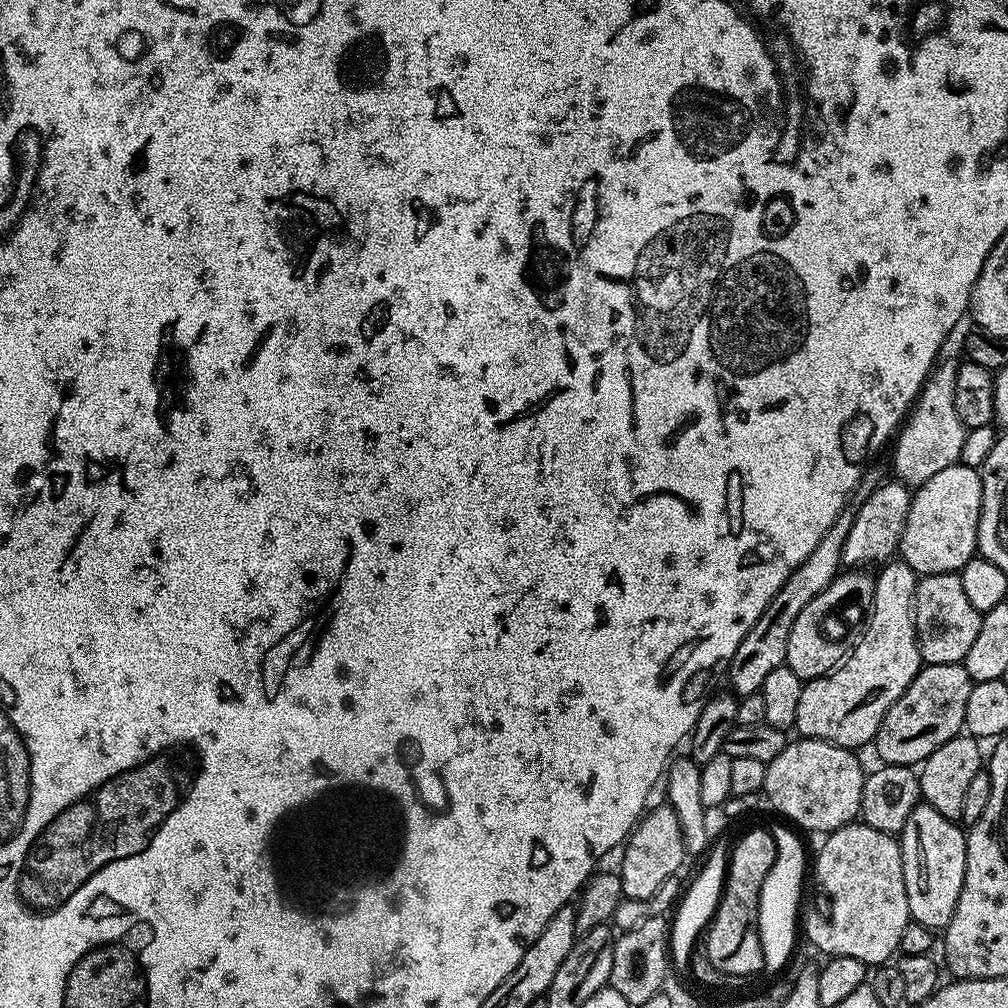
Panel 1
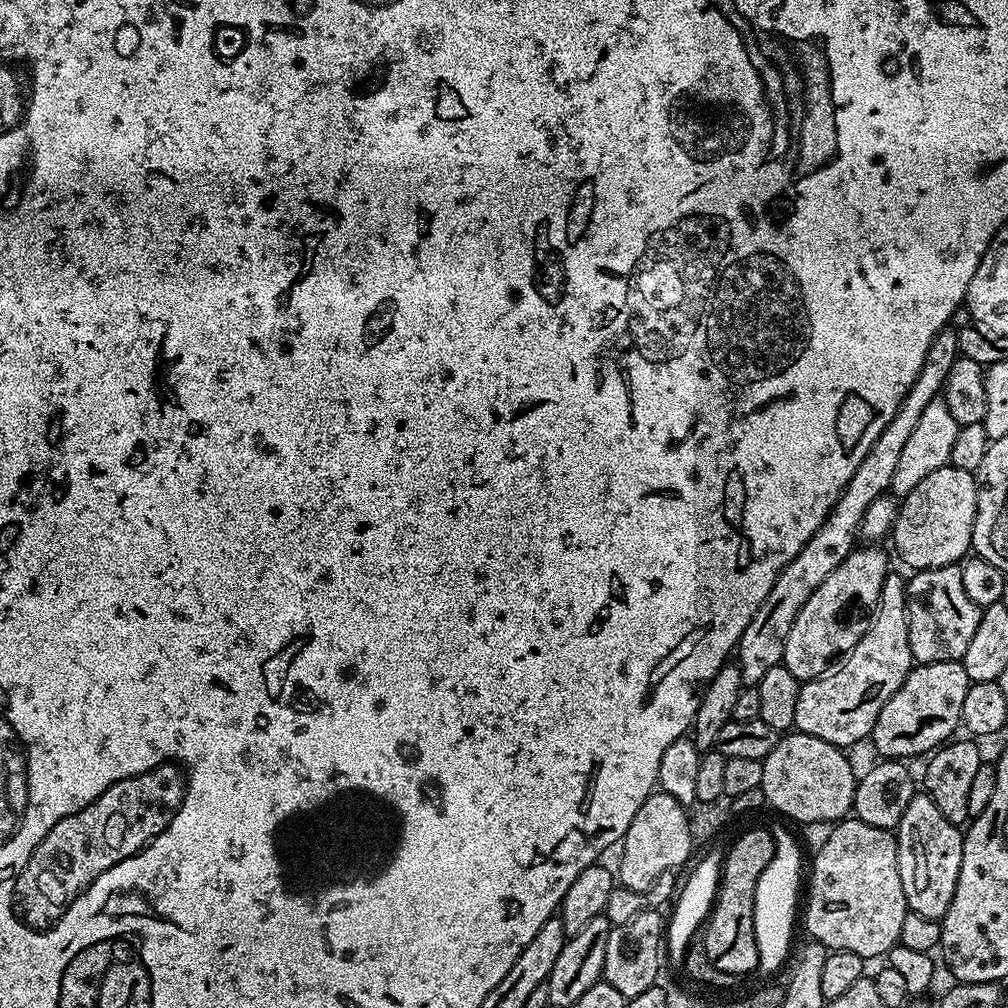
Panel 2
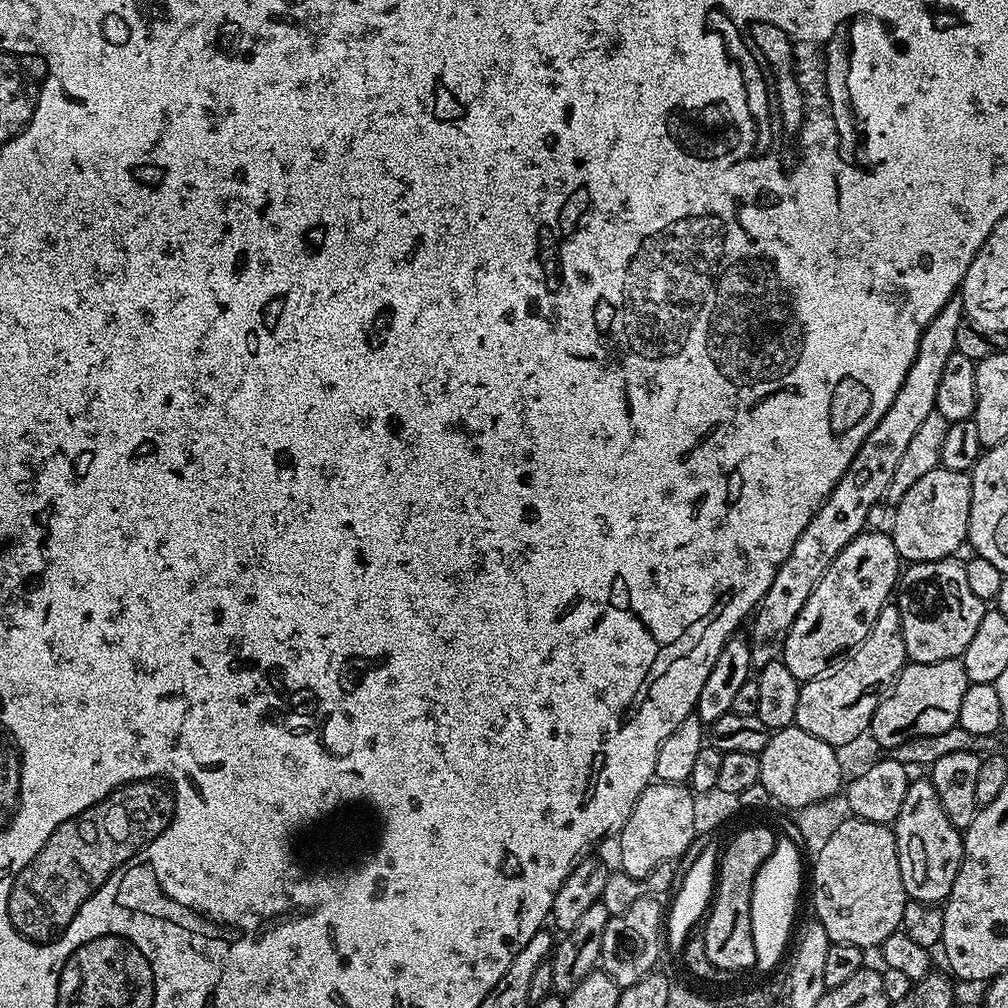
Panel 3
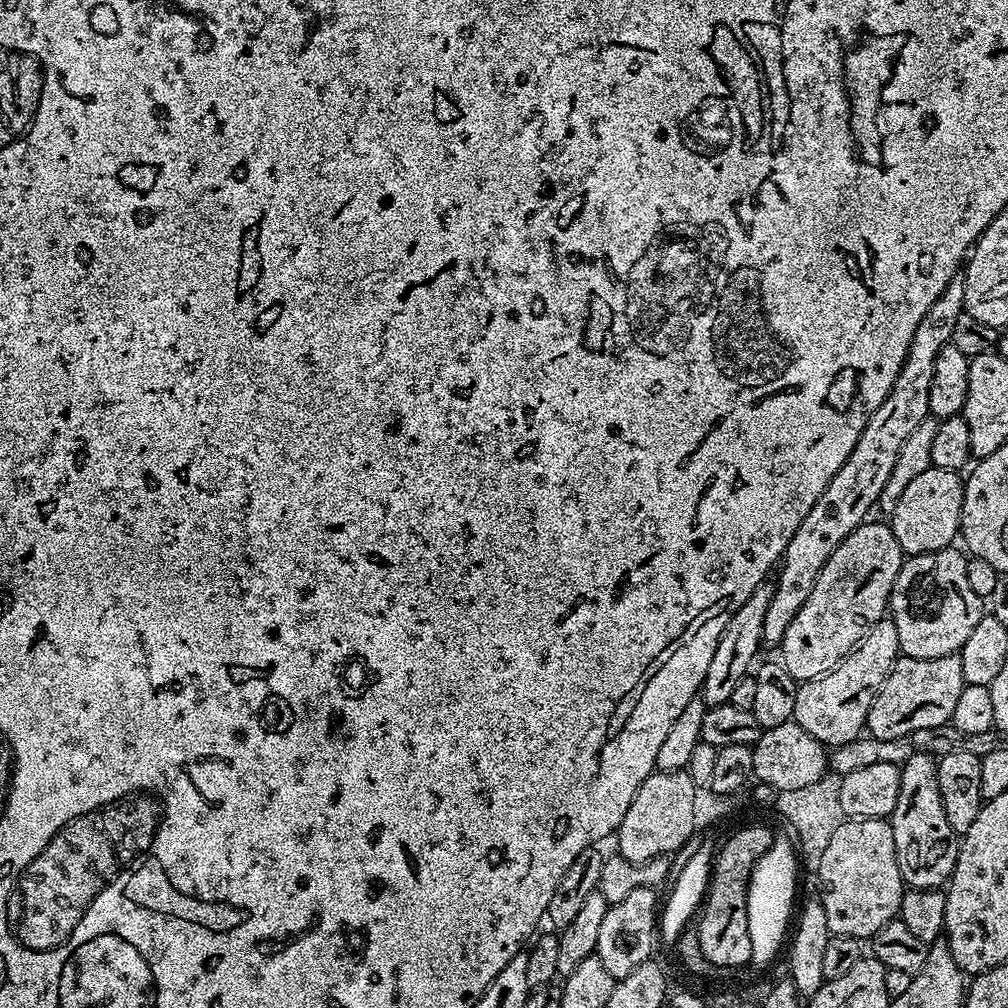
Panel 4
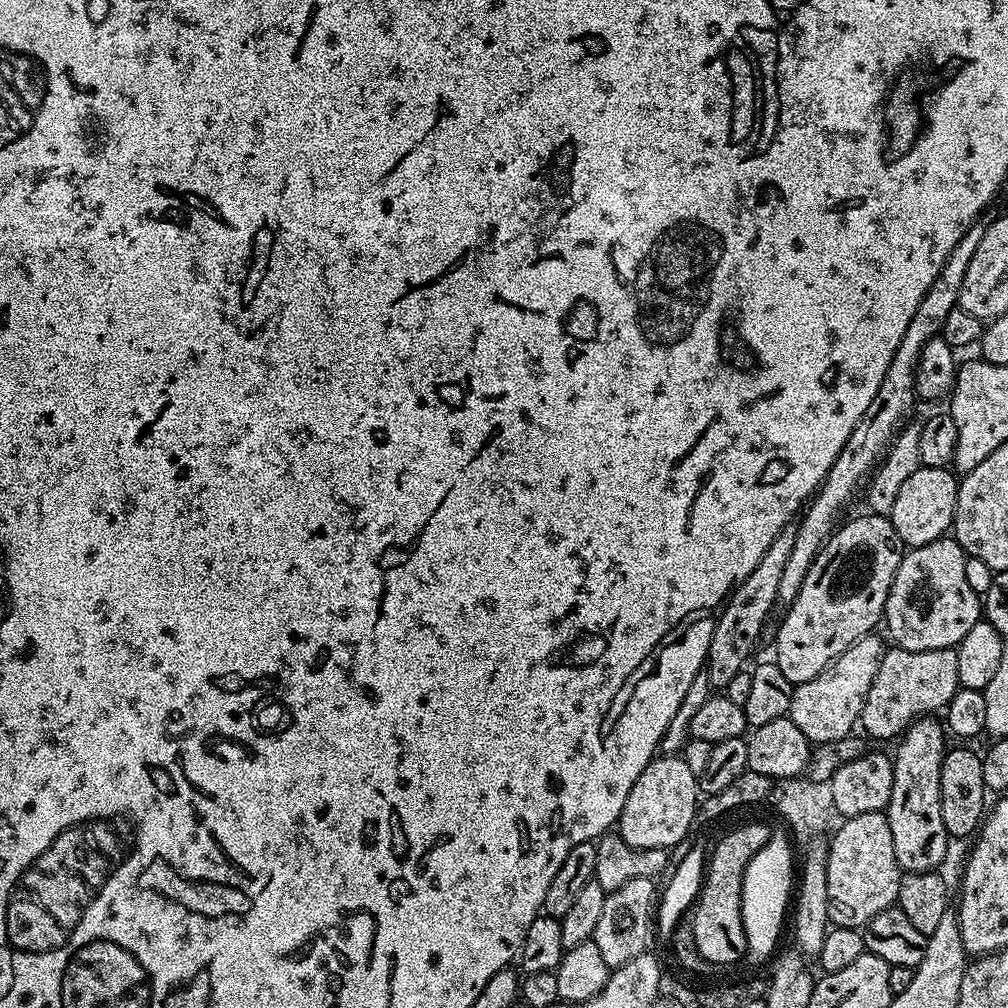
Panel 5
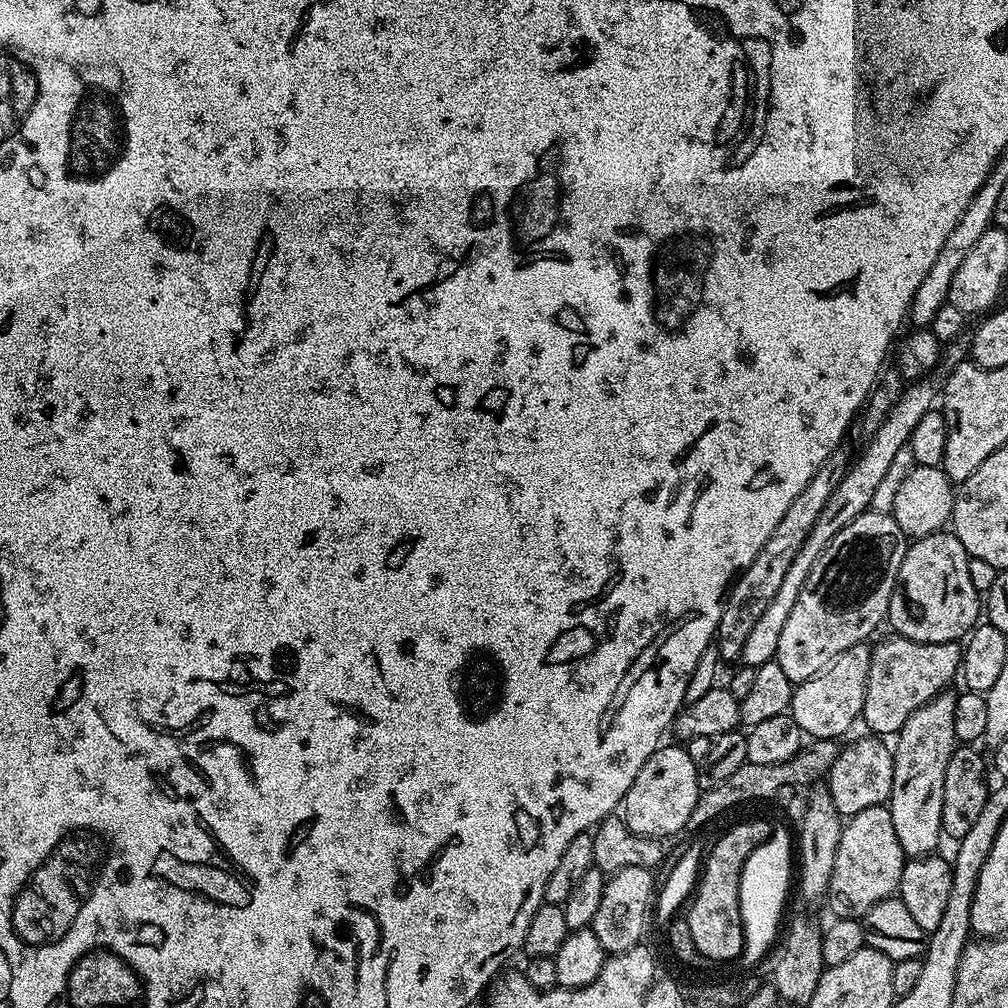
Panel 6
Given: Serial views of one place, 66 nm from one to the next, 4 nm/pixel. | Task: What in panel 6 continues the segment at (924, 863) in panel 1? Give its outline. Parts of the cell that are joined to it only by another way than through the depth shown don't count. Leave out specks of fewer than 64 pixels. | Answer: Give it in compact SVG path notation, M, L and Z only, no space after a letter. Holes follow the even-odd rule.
M945 690L930 698L921 708L914 710L910 718L895 733L892 761L894 762L894 782L892 795L888 797L886 807L894 818L894 834L898 834L898 842L902 846L905 857L931 856L942 841L942 786L946 782L946 766L952 757L952 751L958 747L954 734L954 706L957 693Z

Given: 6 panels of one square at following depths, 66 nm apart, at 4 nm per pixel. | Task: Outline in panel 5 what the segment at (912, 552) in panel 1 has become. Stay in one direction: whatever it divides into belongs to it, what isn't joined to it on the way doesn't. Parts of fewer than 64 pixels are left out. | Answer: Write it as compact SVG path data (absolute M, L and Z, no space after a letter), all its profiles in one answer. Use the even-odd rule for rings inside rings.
M921 466L902 482L894 508L890 515L900 543L908 548L926 546L926 542L940 539L951 529L956 513L956 495L960 489L958 476L948 468L925 468Z

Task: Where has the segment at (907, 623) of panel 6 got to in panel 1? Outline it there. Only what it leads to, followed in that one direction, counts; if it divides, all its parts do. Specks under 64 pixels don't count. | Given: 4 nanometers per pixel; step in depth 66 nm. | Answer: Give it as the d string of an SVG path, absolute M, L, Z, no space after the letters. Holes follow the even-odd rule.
M955 572L925 576L916 585L916 638L920 645L920 659L924 664L959 664L978 638L982 613L966 598L962 582Z

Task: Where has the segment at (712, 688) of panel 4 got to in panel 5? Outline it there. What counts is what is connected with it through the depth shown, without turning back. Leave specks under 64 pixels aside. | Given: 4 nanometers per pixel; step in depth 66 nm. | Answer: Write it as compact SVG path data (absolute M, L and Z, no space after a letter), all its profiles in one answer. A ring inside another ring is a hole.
M784 528L778 538L770 544L770 550L762 554L762 562L754 566L754 570L732 589L723 608L716 617L714 634L710 638L710 650L706 661L708 682L713 689L727 689L734 674L745 671L749 667L748 659L764 632L764 623L772 612L772 607L778 604L778 586L782 582L782 570L786 570L786 562L790 559L790 552L794 550L796 528Z

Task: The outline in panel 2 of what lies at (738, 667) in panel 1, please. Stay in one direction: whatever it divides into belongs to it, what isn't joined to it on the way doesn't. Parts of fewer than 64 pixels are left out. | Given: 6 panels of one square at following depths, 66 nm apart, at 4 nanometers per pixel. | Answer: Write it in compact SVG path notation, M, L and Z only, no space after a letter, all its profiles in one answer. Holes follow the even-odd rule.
M952 330L939 332L930 342L930 350L926 354L926 362L914 382L914 386L905 394L904 401L900 403L900 409L894 414L894 418L878 434L878 438L870 446L866 458L854 470L854 478L846 486L844 493L838 498L838 502L832 508L831 514L824 519L822 526L806 542L806 546L790 561L785 568L778 574L770 594L766 594L766 602L750 618L750 626L742 634L740 643L734 649L735 663L740 665L740 673L745 685L755 686L762 682L762 677L766 675L766 670L774 670L784 659L784 643L790 634L790 626L798 618L802 606L842 566L842 562L851 552L858 540L860 524L863 515L869 509L870 504L879 496L885 495L890 489L891 479L894 470L897 469L898 458L901 457L902 450L905 449L906 442L909 441L910 434L921 421L922 413L926 406L934 402L943 393L944 383L950 374L950 366L954 366L956 357L961 355L957 333Z

